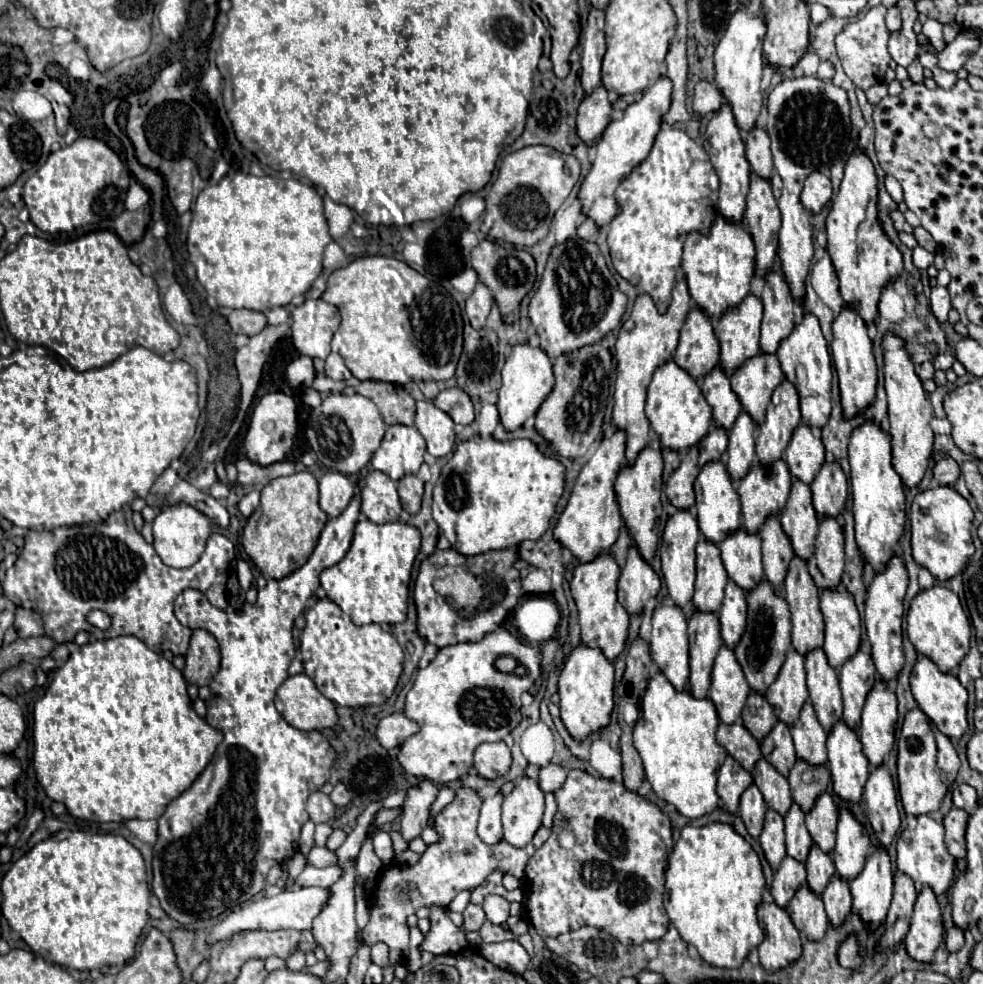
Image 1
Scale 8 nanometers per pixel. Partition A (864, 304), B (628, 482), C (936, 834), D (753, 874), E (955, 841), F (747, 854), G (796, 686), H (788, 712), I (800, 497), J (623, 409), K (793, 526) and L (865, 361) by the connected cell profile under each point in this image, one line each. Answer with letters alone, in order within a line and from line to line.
A
B
C
D F
E
G H
I K
J
L

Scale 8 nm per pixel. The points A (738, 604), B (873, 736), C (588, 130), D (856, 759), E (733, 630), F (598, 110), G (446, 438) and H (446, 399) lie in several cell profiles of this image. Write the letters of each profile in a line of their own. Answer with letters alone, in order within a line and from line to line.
A E
B
C F
D
G
H

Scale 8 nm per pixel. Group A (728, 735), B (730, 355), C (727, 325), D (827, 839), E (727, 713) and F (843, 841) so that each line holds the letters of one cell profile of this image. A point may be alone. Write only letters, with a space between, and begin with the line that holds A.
A
B C
D
E
F

